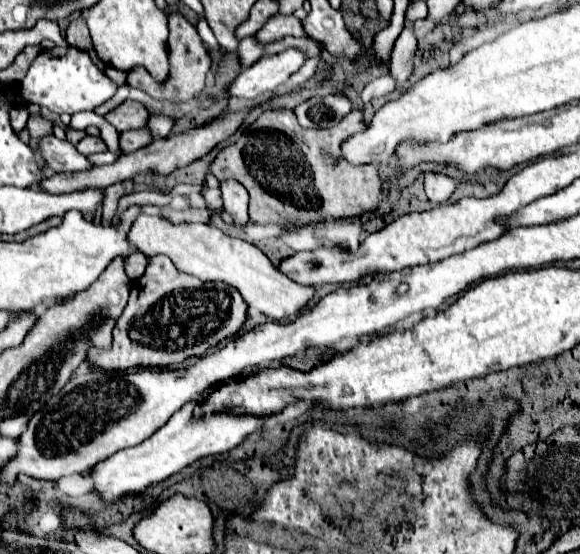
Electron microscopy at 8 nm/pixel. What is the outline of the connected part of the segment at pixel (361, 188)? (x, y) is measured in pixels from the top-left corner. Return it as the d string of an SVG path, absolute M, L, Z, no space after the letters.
M280 109L280 111L264 111L252 125L248 125L242 131L242 137L222 149L218 157L212 163L212 173L216 179L236 179L240 181L248 195L250 195L250 219L256 223L276 223L276 225L306 225L306 223L318 223L324 219L346 219L356 217L366 211L374 211L380 201L380 177L378 169L372 165L360 165L354 167L346 161L330 161L322 159L320 149L326 147L334 157L340 155L340 143L354 135L356 131L366 129L362 113L350 111L336 127L332 129L304 129L298 125L294 111Z

